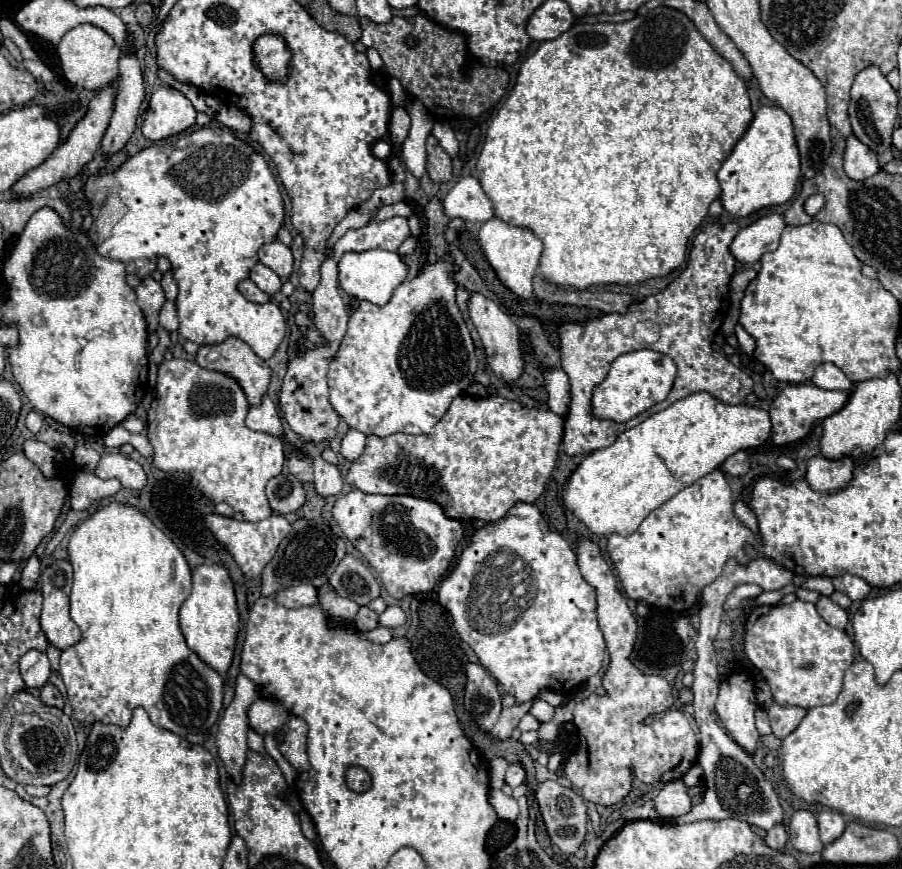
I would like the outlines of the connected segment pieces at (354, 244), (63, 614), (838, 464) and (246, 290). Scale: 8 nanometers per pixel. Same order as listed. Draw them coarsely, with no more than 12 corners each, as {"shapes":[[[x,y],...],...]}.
{"shapes":[[[393,216],[347,230],[333,246],[345,252],[395,252],[411,236],[407,218]],[[73,566],[41,574],[41,628],[65,650],[81,640],[69,616]],[[815,456],[807,484],[833,494],[849,486],[855,462]],[[249,278],[239,282],[239,292],[247,300],[263,304],[271,296],[261,292]]]}

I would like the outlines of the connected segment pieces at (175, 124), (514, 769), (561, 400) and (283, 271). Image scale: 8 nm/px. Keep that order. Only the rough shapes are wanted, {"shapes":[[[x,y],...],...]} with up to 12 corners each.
{"shapes":[[[183,92],[151,94],[143,136],[163,140],[195,124]],[[509,764],[505,782],[519,786],[525,782],[525,768]],[[545,370],[549,410],[565,416],[571,402],[567,374]],[[279,240],[259,250],[259,262],[281,278],[293,272],[291,248]]]}

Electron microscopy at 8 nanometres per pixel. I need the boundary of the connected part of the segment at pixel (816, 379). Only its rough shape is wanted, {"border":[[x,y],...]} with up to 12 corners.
{"border":[[821,364],[813,384],[825,390],[851,390],[853,382],[835,366]]}

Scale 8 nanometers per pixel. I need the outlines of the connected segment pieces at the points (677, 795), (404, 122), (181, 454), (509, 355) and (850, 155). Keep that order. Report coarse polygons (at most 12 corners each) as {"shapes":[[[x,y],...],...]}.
{"shapes":[[[683,780],[665,782],[653,798],[657,814],[677,818],[691,810]],[[393,108],[389,140],[401,146],[409,134],[409,114],[405,108]],[[163,360],[153,466],[245,520],[273,514],[281,438],[245,426],[235,378]],[[473,292],[467,310],[495,376],[523,372],[519,330],[489,298]],[[857,136],[847,138],[843,168],[853,180],[881,170],[877,154]]]}

